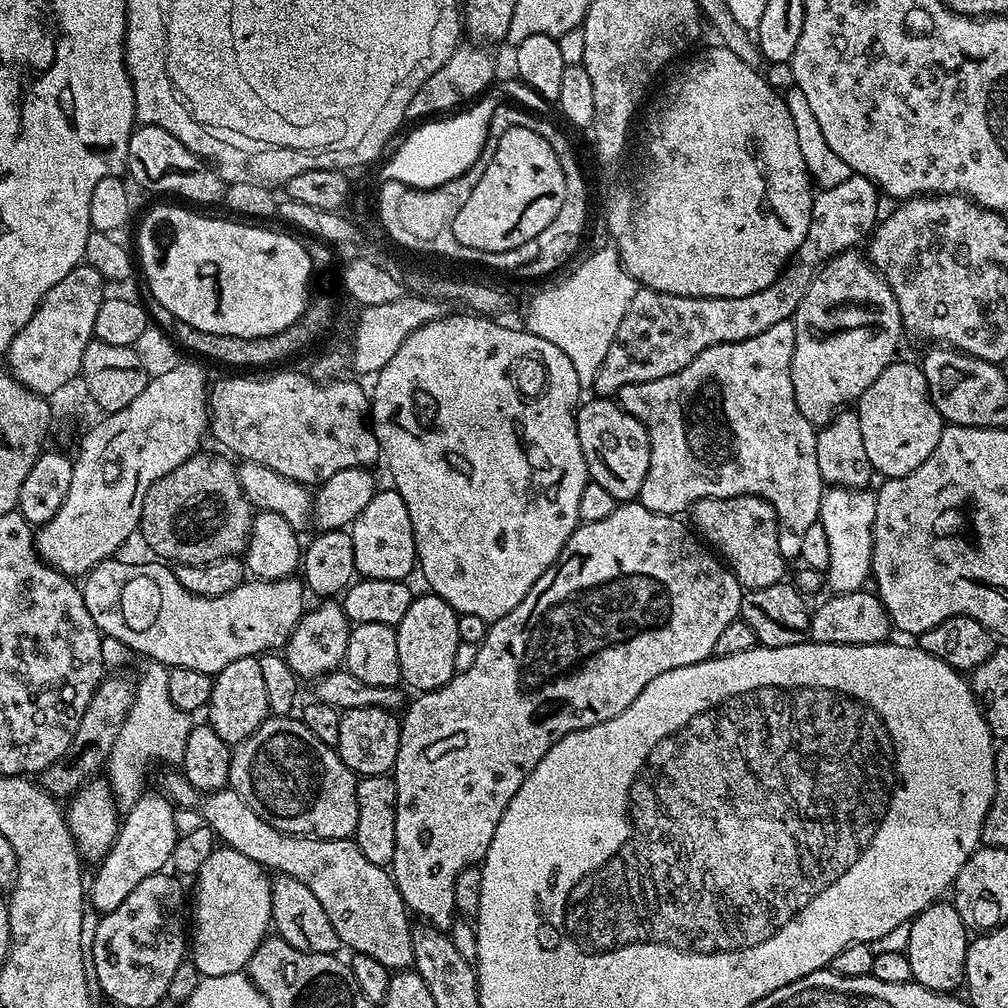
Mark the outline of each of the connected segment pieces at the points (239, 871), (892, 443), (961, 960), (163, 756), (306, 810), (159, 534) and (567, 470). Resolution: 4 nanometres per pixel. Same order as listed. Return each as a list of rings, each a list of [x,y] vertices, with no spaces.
[[[227,846],[217,847],[202,864],[194,878],[196,883],[196,918],[190,936],[191,961],[205,977],[222,977],[243,971],[254,950],[267,937],[272,921],[272,883],[260,864]]]
[[[900,363],[888,364],[854,404],[858,426],[862,426],[866,458],[870,458],[873,469],[884,478],[905,476],[918,470],[934,454],[934,446],[938,446],[938,438],[946,426],[930,398],[923,367],[919,363]]]
[[[941,898],[931,904],[926,910],[918,913],[910,921],[910,942],[908,943],[908,957],[912,980],[929,988],[932,992],[957,991],[956,987],[964,984],[964,967],[966,954],[970,943],[970,929],[962,922],[955,903]]]
[[[149,663],[133,689],[133,698],[126,721],[119,730],[106,765],[106,778],[112,788],[116,806],[123,814],[138,802],[146,788],[144,774],[150,766],[164,762],[177,765],[185,753],[186,741],[194,727],[193,719],[170,699],[167,693],[168,668],[162,664]]]
[[[269,715],[250,734],[250,738],[232,748],[229,785],[270,826],[295,836],[317,836],[323,840],[347,840],[356,831],[358,822],[358,798],[356,797],[356,773],[351,772],[336,753],[333,745],[314,738],[306,730],[303,719],[292,720],[291,715]]]
[[[201,450],[195,456],[186,458],[182,466],[170,470],[170,474],[158,478],[158,482],[150,486],[142,502],[142,518],[138,532],[141,537],[144,535],[153,557],[179,566],[209,564],[231,556],[243,557],[247,552],[254,509],[236,477],[236,464],[227,455],[224,456],[215,456],[212,452]]]
[[[445,314],[440,320],[435,320],[418,330],[414,330],[414,334],[410,334],[410,338],[406,338],[406,342],[402,342],[402,346],[398,346],[398,354],[394,354],[394,358],[390,358],[390,362],[386,362],[386,366],[382,366],[382,370],[375,373],[376,385],[370,388],[370,427],[380,447],[382,464],[388,467],[388,472],[392,475],[391,487],[395,488],[398,494],[402,494],[402,502],[406,502],[406,511],[410,513],[410,526],[414,530],[418,572],[424,575],[425,582],[432,587],[429,589],[435,595],[441,596],[457,614],[478,614],[478,618],[491,622],[510,614],[510,610],[514,610],[514,606],[518,606],[518,602],[522,602],[522,598],[526,598],[530,586],[534,586],[534,582],[538,582],[538,578],[542,578],[542,574],[547,568],[560,557],[570,534],[574,534],[574,530],[581,523],[578,514],[578,502],[582,498],[582,490],[586,490],[586,486],[590,482],[586,458],[582,458],[582,446],[578,442],[578,430],[576,429],[575,411],[582,400],[582,389],[578,382],[578,374],[574,370],[570,358],[566,358],[566,354],[562,354],[562,350],[558,350],[558,346],[554,346],[554,342],[546,342],[546,338],[538,338],[534,333],[527,330],[519,332],[516,328],[507,328],[504,324],[495,324],[497,322],[495,319],[486,316],[463,315]]]

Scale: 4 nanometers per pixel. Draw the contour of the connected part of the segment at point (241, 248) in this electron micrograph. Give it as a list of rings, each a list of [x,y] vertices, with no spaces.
[[[168,204],[150,209],[136,236],[136,244],[140,247],[138,268],[144,271],[147,295],[158,298],[158,302],[174,314],[176,322],[189,324],[188,328],[192,330],[230,334],[234,338],[262,338],[278,334],[278,330],[286,330],[286,326],[298,322],[301,314],[308,309],[308,283],[314,273],[309,249],[305,245],[303,248],[294,237],[284,232],[255,228],[255,223],[230,219],[199,216],[196,212],[171,208]]]

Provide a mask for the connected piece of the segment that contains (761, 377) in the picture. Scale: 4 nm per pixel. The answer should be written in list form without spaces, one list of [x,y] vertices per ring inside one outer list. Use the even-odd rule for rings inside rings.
[[[783,320],[778,322],[778,326],[770,326],[770,330],[762,330],[762,334],[754,334],[754,338],[746,338],[742,342],[715,344],[702,350],[702,354],[698,354],[698,358],[694,358],[694,362],[690,362],[690,366],[678,370],[678,374],[658,378],[654,382],[638,382],[622,386],[622,390],[618,394],[619,404],[627,412],[634,414],[634,418],[638,418],[638,422],[642,422],[642,426],[650,438],[650,470],[646,470],[646,482],[642,482],[638,503],[646,506],[646,510],[676,516],[687,513],[700,499],[734,498],[740,495],[760,496],[777,512],[781,552],[785,559],[792,562],[799,557],[802,550],[802,538],[806,535],[806,530],[817,524],[820,519],[820,500],[824,497],[826,485],[818,470],[817,429],[809,420],[802,418],[802,410],[798,410],[798,402],[794,402],[794,382],[790,382],[790,366],[794,354],[795,337],[795,323],[792,320]]]

